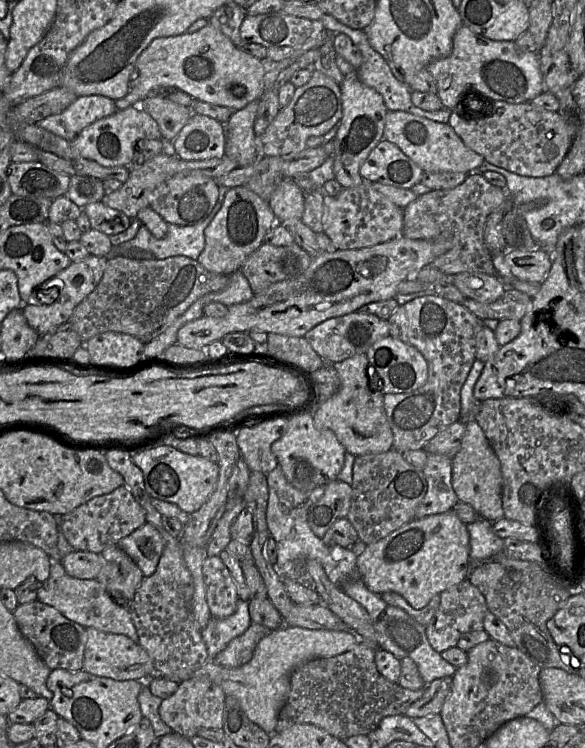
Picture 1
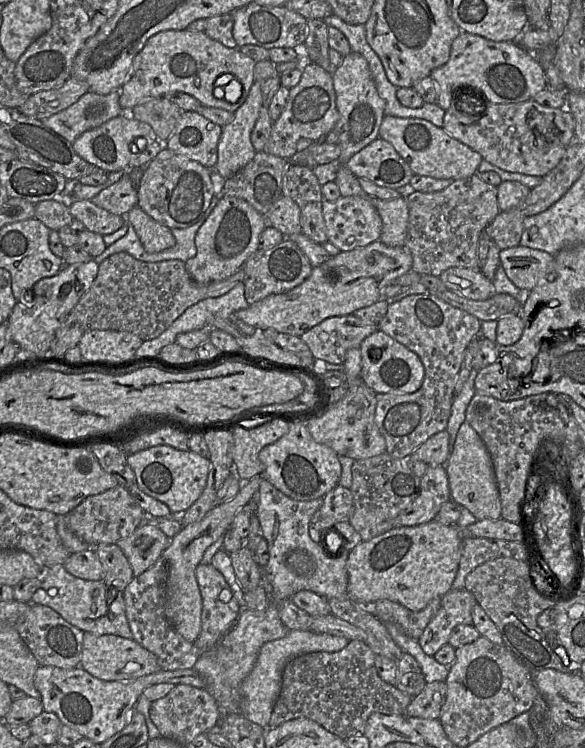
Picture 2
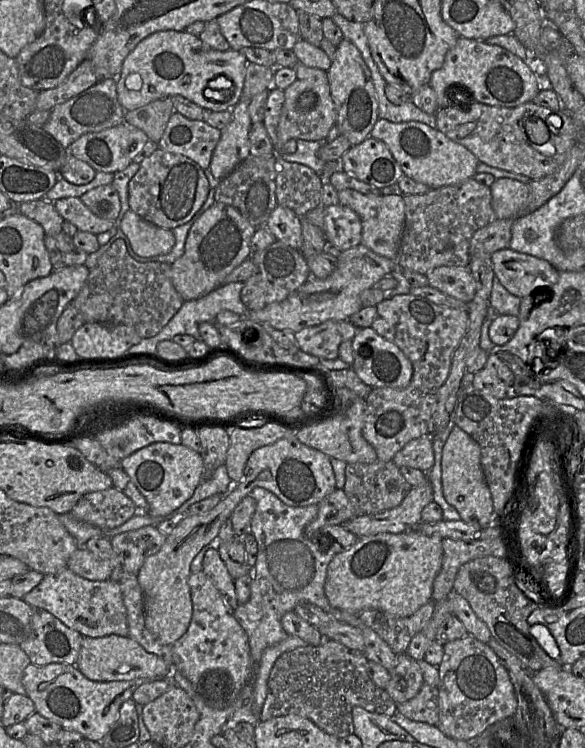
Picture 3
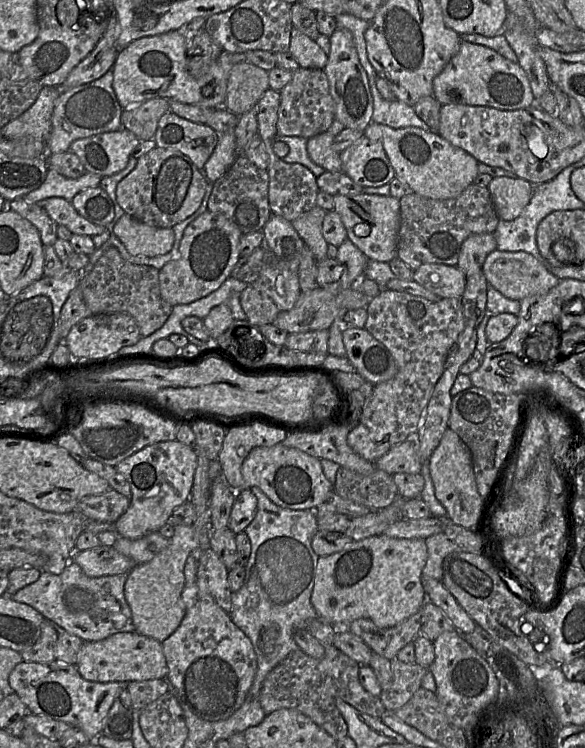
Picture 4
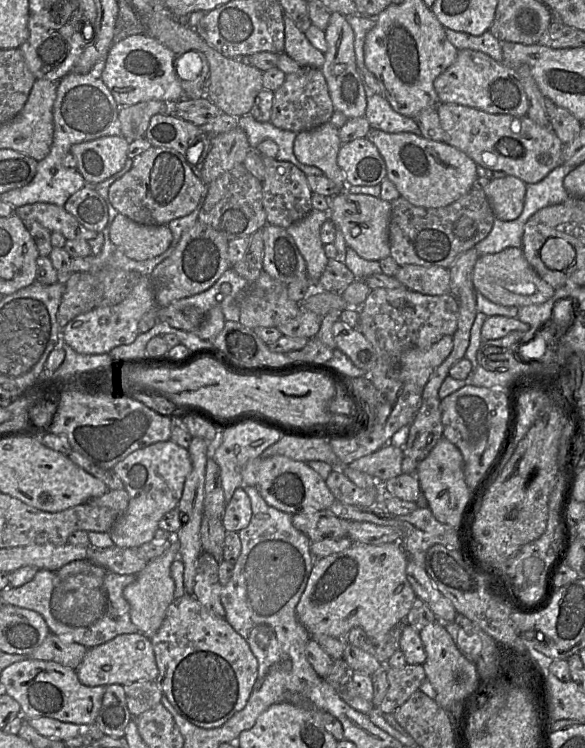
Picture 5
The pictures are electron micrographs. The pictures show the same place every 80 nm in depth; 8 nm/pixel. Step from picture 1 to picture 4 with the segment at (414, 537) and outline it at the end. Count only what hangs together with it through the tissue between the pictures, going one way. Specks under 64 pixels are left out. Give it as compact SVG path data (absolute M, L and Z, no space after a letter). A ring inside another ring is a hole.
M371 536L342 551L319 558L311 594L317 618L337 627L360 618L370 619L379 628L393 627L415 613L428 601L422 572L428 559L425 539Z

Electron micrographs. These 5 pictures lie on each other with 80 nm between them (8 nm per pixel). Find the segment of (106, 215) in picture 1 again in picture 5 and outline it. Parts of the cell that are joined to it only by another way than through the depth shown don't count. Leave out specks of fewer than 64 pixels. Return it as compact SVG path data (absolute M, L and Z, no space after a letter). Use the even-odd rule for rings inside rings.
M34 203L14 208L14 214L22 221L36 221L51 232L58 232L66 240L89 241L98 235L98 232L82 226L63 206Z

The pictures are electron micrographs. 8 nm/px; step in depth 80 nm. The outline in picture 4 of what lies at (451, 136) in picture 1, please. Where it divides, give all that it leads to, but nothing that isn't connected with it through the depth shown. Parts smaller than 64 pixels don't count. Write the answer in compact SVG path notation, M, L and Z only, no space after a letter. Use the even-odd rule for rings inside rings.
M371 122L364 136L382 143L395 170L395 178L407 183L417 195L434 200L453 199L474 183L478 175L478 161L473 156L430 130L413 126L394 129Z

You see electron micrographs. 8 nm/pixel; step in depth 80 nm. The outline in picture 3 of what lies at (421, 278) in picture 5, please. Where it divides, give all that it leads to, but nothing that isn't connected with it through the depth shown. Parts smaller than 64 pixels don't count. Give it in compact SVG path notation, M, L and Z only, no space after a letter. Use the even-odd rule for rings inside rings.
M439 266L427 272L428 285L456 299L469 302L475 295L476 283L468 267Z

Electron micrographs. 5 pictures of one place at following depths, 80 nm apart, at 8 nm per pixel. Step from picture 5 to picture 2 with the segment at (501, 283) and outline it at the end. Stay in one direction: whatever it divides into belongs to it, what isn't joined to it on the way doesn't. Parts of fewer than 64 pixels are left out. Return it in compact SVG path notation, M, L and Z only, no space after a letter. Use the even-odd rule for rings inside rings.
M517 246L501 250L499 258L500 266L503 267L507 277L522 290L530 292L541 281L553 281L556 278L554 257L547 252Z

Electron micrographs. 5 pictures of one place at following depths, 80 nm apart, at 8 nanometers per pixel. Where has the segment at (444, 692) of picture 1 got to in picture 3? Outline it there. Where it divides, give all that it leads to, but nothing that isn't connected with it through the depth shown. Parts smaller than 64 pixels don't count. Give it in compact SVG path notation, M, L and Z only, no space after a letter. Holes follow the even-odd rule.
M424 683L415 697L397 705L397 711L410 720L438 726L438 686L430 686Z

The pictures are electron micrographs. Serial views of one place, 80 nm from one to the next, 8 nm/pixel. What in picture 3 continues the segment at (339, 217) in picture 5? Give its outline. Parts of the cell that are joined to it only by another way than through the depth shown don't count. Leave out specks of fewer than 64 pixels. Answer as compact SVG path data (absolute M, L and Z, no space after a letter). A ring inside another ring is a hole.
M352 189L338 191L339 204L355 211L361 219L361 245L376 254L396 260L400 250L400 243L405 224L405 203L401 195L371 195L362 194Z

